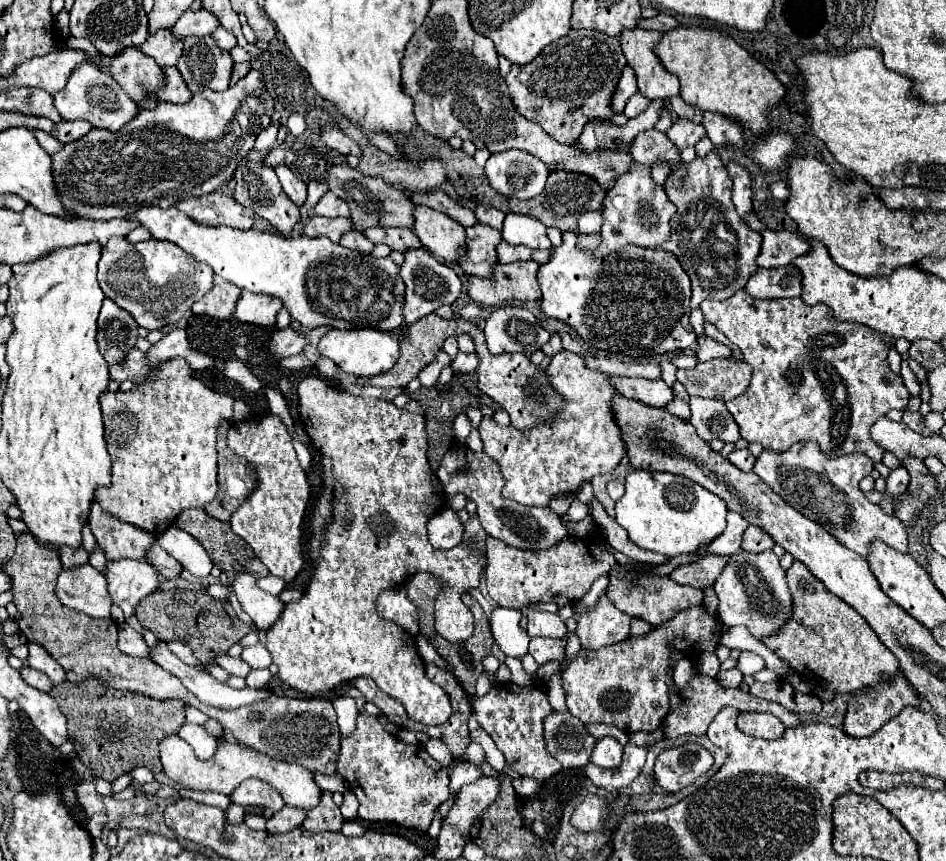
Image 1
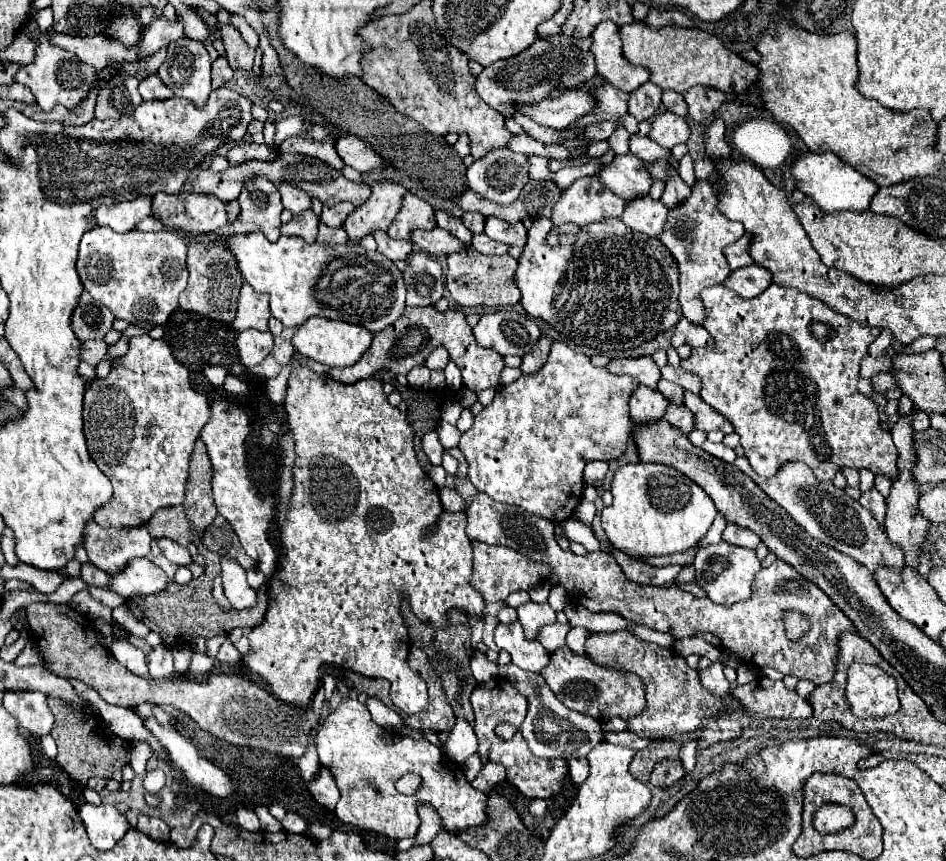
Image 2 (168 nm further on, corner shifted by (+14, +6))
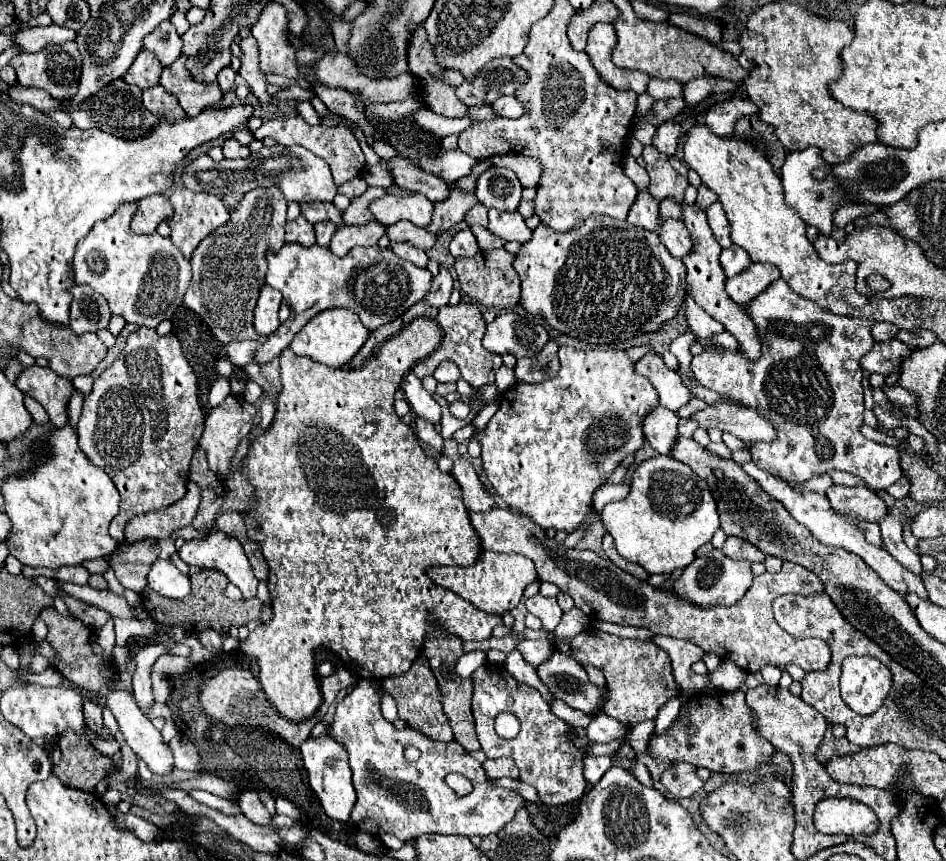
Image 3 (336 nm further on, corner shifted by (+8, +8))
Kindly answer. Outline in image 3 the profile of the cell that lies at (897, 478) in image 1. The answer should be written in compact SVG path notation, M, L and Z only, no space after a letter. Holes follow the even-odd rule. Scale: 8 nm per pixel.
M884 514L878 520L880 532L882 532L882 540L884 540L884 548L902 564L906 566L910 572L920 574L922 572L922 564L920 564L920 556L916 552L912 552L904 538L902 538L902 522L898 518L894 518L892 514Z

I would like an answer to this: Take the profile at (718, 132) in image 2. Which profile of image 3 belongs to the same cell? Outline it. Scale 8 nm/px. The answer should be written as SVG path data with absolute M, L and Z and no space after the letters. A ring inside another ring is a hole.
M728 100L716 104L706 114L706 126L720 138L730 138L734 132L734 124L744 114L754 114L756 104L752 100Z

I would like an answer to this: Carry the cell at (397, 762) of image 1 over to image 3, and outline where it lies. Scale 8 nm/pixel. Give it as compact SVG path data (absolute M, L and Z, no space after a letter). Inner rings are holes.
M360 680L358 686L354 690L350 690L350 694L338 704L334 722L328 732L338 744L342 744L346 748L348 764L350 764L352 776L354 776L354 788L358 792L358 800L352 808L350 822L358 830L364 830L376 838L380 838L384 834L394 834L402 842L412 842L412 840L416 840L424 834L430 834L430 832L462 834L462 836L488 836L488 834L498 832L506 822L510 822L514 818L514 812L520 806L524 806L524 798L518 792L490 786L488 776L484 774L480 762L476 758L472 758L456 740L440 742L440 740L432 740L412 728L396 730L388 720L384 720L384 716L380 712L380 694L368 680ZM408 744L416 746L422 752L416 762L408 762L404 758L404 748ZM450 772L456 772L456 774L462 774L464 778L468 778L472 782L474 790L466 796L458 796L444 782L444 776Z

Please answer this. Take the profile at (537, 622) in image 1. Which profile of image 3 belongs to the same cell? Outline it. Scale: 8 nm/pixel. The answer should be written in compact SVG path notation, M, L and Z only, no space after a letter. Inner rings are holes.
M536 594L536 596L528 598L526 608L528 608L530 614L540 618L544 632L552 632L556 628L556 624L560 622L560 616L562 616L558 600L556 598L546 598L542 594Z

